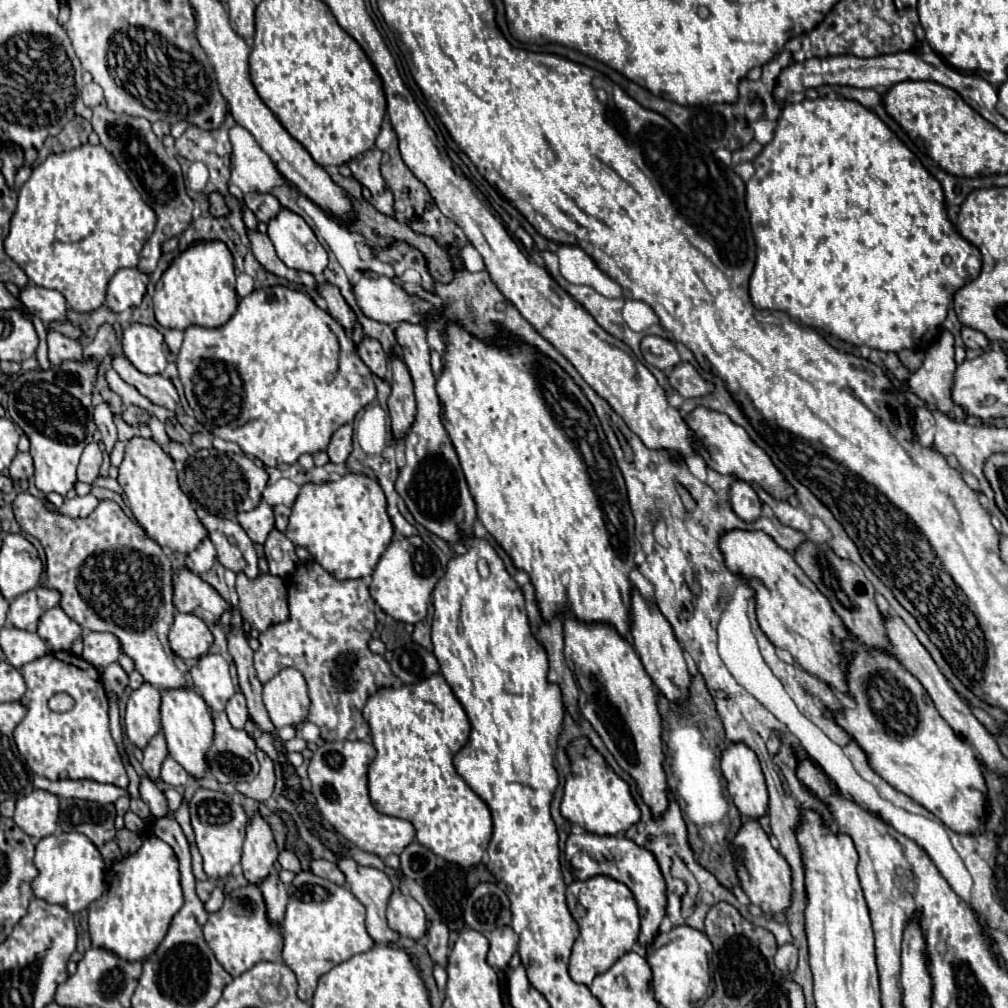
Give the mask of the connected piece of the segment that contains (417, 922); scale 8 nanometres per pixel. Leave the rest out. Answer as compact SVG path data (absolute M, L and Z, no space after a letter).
M392 892L386 908L386 918L388 918L388 926L400 932L400 936L418 940L426 932L424 908L412 896Z

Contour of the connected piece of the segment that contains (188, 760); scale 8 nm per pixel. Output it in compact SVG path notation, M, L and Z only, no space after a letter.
M166 688L162 690L160 702L160 724L166 736L170 756L192 776L200 778L206 772L206 748L210 748L210 740L214 736L214 724L210 712L206 712L206 702L194 688Z

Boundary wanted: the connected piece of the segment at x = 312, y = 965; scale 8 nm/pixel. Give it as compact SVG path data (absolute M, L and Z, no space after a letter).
M312 872L296 874L294 882L288 886L288 908L282 922L282 958L298 978L300 1000L312 1000L316 982L324 972L374 946L374 940L370 940L364 926L364 914L364 906L348 888L336 886Z

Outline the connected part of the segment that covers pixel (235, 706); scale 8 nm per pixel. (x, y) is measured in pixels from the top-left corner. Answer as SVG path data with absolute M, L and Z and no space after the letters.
M236 692L236 694L228 700L224 712L228 714L230 724L232 724L236 730L242 730L242 728L246 726L246 722L248 722L248 710L246 710L246 698L242 696L242 692Z

